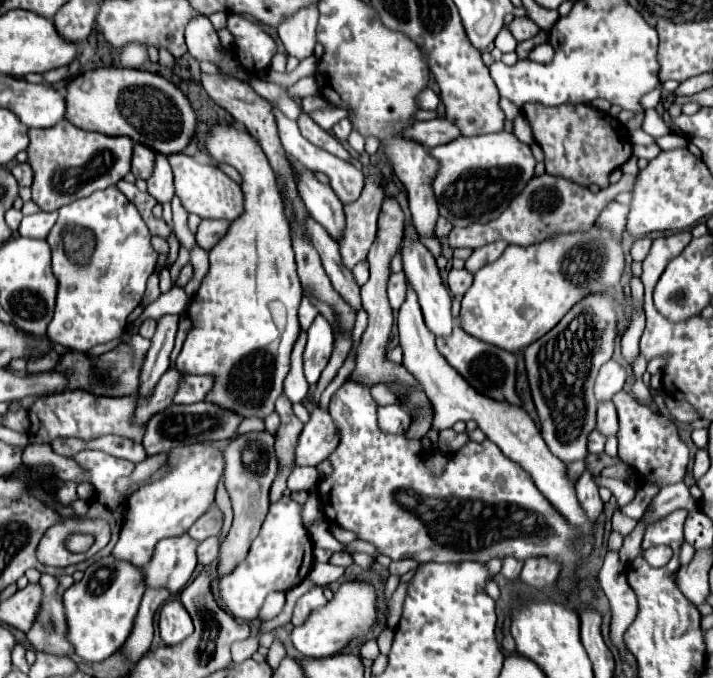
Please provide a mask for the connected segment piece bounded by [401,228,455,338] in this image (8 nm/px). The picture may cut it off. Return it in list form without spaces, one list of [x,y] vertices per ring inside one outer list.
[[[415,228],[405,230],[405,240],[401,244],[403,244],[403,272],[405,272],[405,276],[409,276],[409,282],[417,288],[417,296],[419,296],[419,304],[421,304],[427,328],[437,338],[449,336],[455,328],[455,318],[451,314],[451,296],[449,296],[449,290],[441,282],[441,276],[439,276],[433,254],[423,244],[417,242]]]

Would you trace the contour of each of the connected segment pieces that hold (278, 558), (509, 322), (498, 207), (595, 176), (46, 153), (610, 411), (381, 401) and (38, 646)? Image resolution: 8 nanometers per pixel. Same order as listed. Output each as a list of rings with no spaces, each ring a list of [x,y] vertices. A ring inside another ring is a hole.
[[[281,496],[281,500],[271,504],[259,536],[251,542],[247,558],[239,562],[235,570],[221,580],[219,596],[223,608],[231,616],[251,622],[259,618],[259,610],[269,592],[289,592],[291,588],[301,584],[301,580],[307,578],[311,566],[313,566],[311,536],[301,522],[301,504],[287,496]]]
[[[593,226],[589,236],[557,236],[557,240],[547,240],[543,244],[533,244],[529,248],[507,246],[505,252],[485,268],[475,274],[473,286],[465,292],[461,302],[459,322],[461,328],[473,338],[503,348],[507,352],[517,352],[527,348],[541,336],[545,336],[563,316],[589,292],[599,292],[601,288],[613,288],[619,284],[623,272],[623,250],[609,232]]]
[[[497,132],[497,134],[483,134],[483,136],[459,136],[457,140],[431,148],[431,154],[441,162],[441,168],[437,172],[437,178],[433,182],[433,190],[439,202],[439,214],[445,216],[453,226],[469,226],[473,222],[489,222],[497,218],[515,196],[519,196],[529,180],[535,176],[535,158],[527,144],[519,142],[509,132]]]
[[[531,104],[523,114],[531,122],[533,136],[545,152],[547,174],[583,186],[597,184],[599,188],[607,188],[609,174],[623,166],[633,154],[627,128],[619,120],[605,116],[587,104],[563,104],[557,108],[537,108],[537,104]]]
[[[63,120],[63,124],[55,124],[53,128],[47,130],[29,130],[29,158],[27,164],[35,172],[35,180],[31,184],[33,192],[33,202],[43,210],[43,212],[53,212],[59,210],[61,206],[85,198],[97,190],[105,190],[107,186],[117,184],[129,168],[131,168],[131,150],[133,150],[133,140],[127,136],[115,138],[115,136],[105,136],[99,132],[87,132],[71,122]]]
[[[611,400],[599,402],[597,408],[597,430],[605,436],[611,436],[617,432],[617,410]]]
[[[384,384],[373,386],[370,392],[378,406],[388,404],[402,405],[400,399],[393,392],[391,392],[388,386],[385,386]]]
[[[43,574],[39,582],[43,586],[47,604],[43,604],[33,628],[27,632],[27,638],[35,650],[67,656],[73,652],[73,648],[69,648],[65,640],[65,610],[61,604],[57,578]]]

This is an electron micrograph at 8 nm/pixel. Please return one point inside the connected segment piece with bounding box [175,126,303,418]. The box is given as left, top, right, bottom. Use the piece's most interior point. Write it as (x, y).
(234, 337)

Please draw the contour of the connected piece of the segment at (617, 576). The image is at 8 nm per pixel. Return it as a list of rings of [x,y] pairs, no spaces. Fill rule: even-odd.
[[[609,552],[605,556],[603,568],[599,572],[599,580],[611,606],[611,628],[609,628],[611,642],[619,652],[627,652],[623,634],[627,632],[627,628],[637,616],[637,596],[627,582],[625,566],[619,562],[617,552]]]

